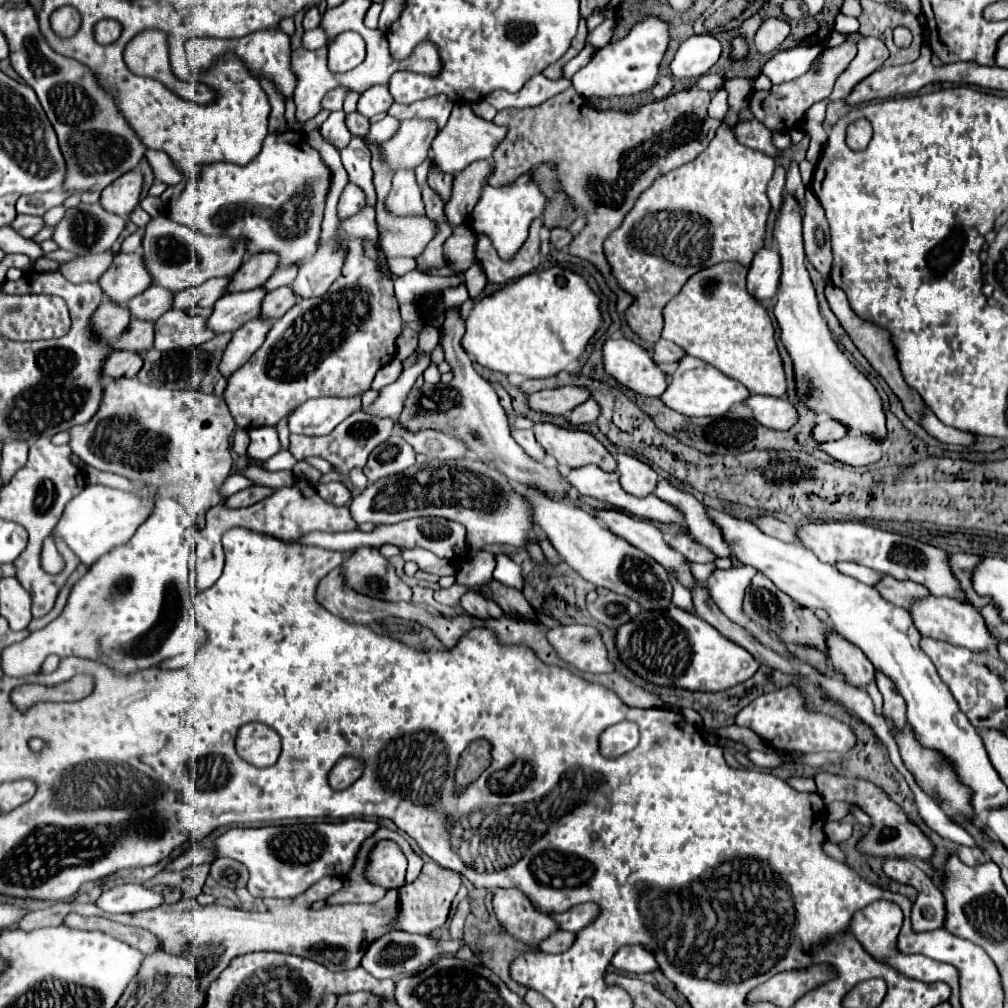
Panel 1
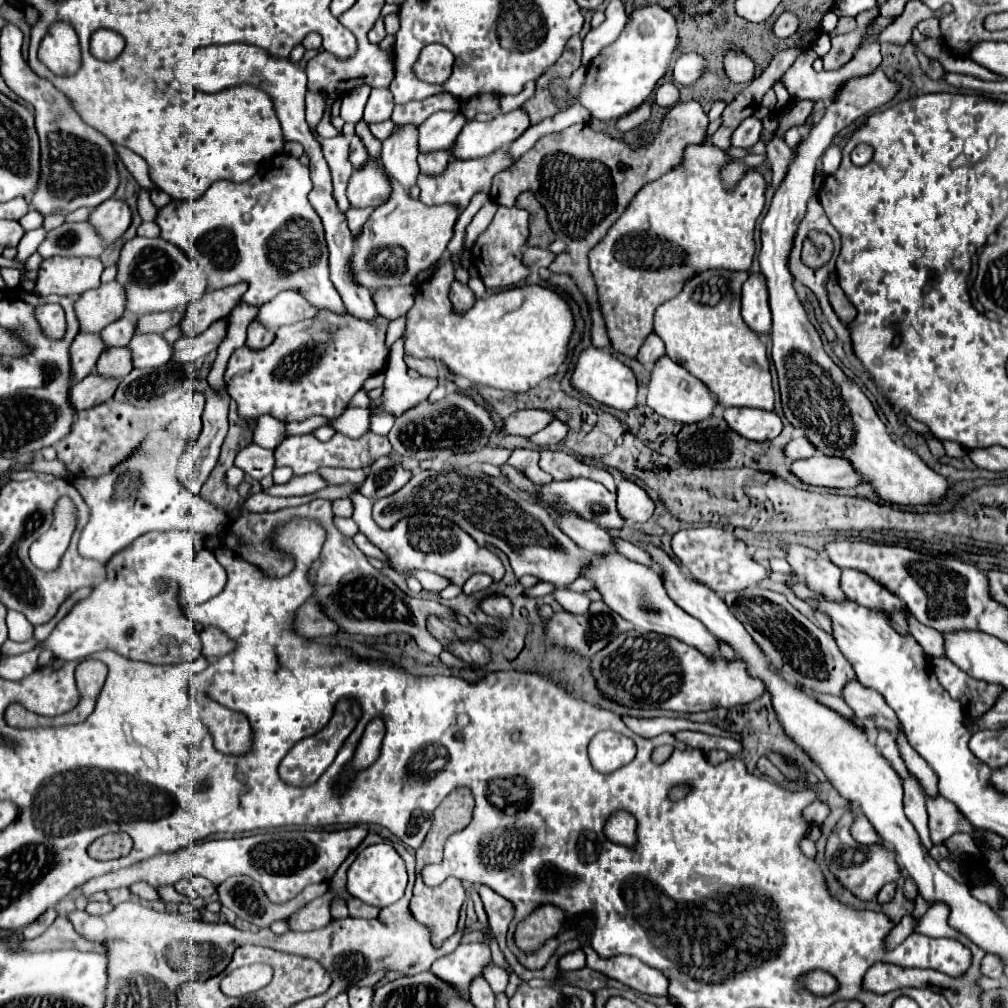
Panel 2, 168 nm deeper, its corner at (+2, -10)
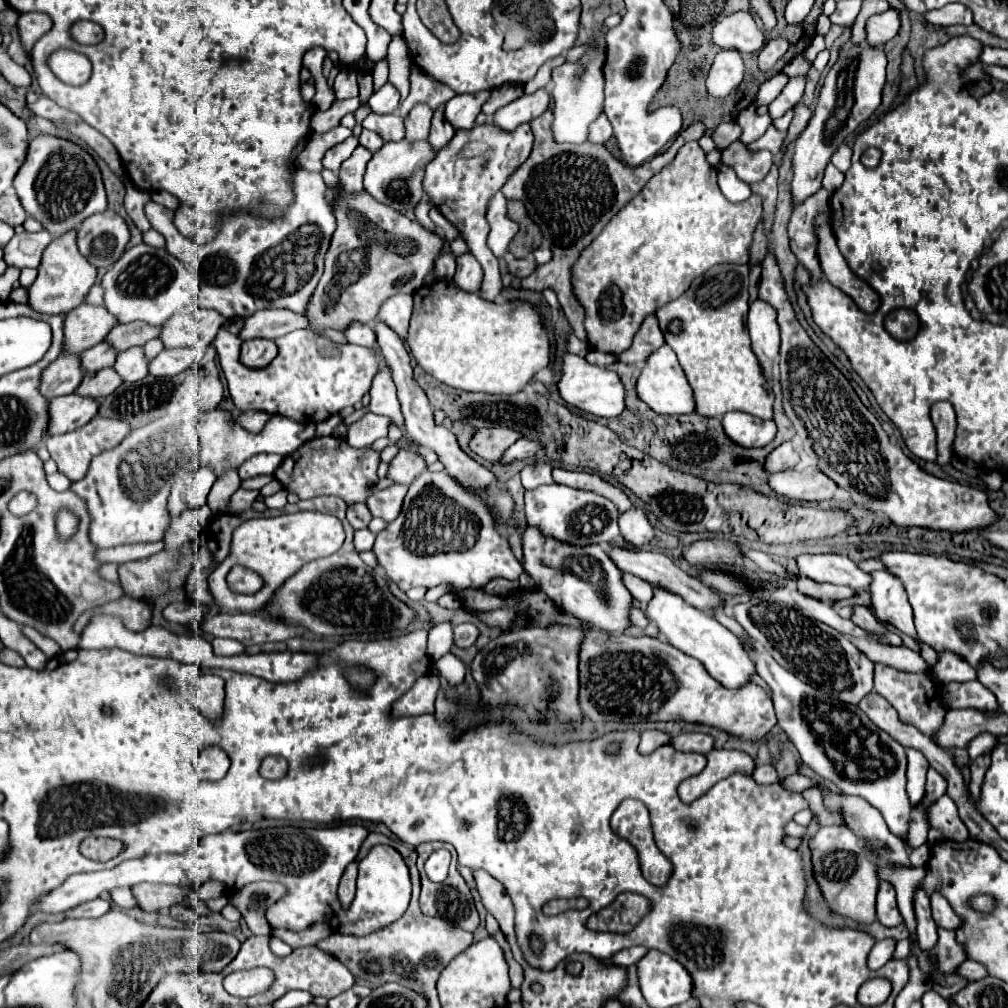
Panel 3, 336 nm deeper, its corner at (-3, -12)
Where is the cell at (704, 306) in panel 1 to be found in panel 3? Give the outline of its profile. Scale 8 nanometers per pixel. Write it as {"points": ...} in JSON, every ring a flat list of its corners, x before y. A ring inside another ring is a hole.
{"points":[[717,264,709,268,707,274,695,278,691,282,691,288,683,296,671,300,669,304,663,304,657,310,657,318,659,318,659,326,665,336,665,342,677,354,679,364,687,376,687,382,693,388,695,412,707,418,723,416,731,410,747,412,761,420,773,418,773,392,765,388,765,378,761,376,759,360,751,350,751,340,747,332,747,312,749,312,747,284,749,284,747,264]]}

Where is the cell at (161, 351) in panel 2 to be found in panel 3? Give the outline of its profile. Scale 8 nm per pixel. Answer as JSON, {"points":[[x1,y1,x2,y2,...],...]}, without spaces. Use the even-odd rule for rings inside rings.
{"points":[[133,346,133,348,117,354,113,370,121,376,123,382,137,382,149,374,147,366,149,366,149,360,145,360,143,348]]}

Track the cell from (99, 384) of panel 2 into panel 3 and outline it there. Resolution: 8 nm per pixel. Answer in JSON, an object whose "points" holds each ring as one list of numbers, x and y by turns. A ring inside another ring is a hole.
{"points":[[67,394,53,398,49,402,49,426,47,426,47,436,55,434,65,434,73,432,81,426,85,426,99,410,99,402,93,398,77,396,77,394]]}

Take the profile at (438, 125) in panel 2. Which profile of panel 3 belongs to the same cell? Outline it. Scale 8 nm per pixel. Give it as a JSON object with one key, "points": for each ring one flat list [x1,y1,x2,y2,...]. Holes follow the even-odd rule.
{"points":[[491,90,475,92,475,94,457,94,445,106,445,120,453,124,455,130,469,130,475,126,475,118,481,112,481,106,491,96]]}

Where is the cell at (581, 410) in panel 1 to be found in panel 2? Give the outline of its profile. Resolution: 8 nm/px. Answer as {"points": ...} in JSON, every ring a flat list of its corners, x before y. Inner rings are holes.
{"points":[[554,420,554,422,548,424,544,430,536,432,534,436,530,436,530,440,532,440,536,446,552,446,552,444,564,442,564,438,568,436,568,432,570,432,570,426,568,426,566,422]]}

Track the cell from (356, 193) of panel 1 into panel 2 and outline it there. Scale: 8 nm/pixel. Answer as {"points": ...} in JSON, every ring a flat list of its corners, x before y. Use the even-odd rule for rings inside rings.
{"points":[[366,162,348,182,348,200,352,208,376,208,388,198,388,176,376,162]]}

